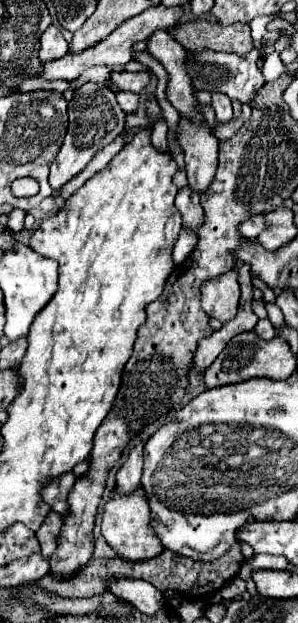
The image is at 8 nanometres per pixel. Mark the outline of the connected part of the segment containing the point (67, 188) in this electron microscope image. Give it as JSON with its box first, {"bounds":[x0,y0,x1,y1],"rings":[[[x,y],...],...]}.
{"bounds":[62,135,125,202],"rings":[[[125,135],[117,137],[112,143],[101,149],[76,177],[70,180],[62,187],[62,197],[65,202],[75,190],[78,190],[83,184],[97,172],[104,169],[111,159],[125,145]]]}

